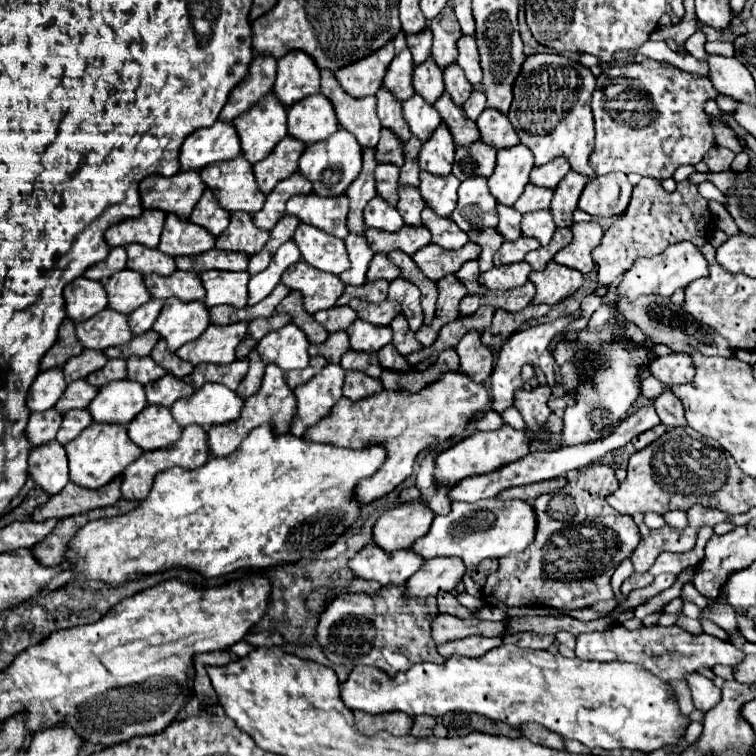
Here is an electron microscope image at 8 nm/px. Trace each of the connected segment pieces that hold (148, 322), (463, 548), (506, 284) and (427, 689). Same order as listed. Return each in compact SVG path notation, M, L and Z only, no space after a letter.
M150 300L144 306L140 306L138 310L134 310L128 316L128 326L130 326L132 334L140 336L140 334L148 332L152 328L152 324L156 322L162 306L164 306L164 300Z
M490 498L484 502L452 502L452 510L446 516L436 516L430 532L414 542L414 550L422 554L426 560L436 556L458 556L464 560L468 572L464 576L466 592L472 596L480 596L476 584L470 580L472 568L484 558L502 558L510 552L526 550L536 534L536 512L530 502L512 500L500 502L498 498Z
M516 262L512 266L494 266L492 270L488 272L482 272L478 282L490 290L490 292L496 292L496 290L512 290L512 288L518 288L518 286L524 286L524 282L528 280L528 274L530 274L530 266L526 262Z
M502 644L482 658L450 656L444 664L416 664L410 670L394 676L388 676L376 666L356 666L350 678L342 684L342 700L350 710L364 710L368 714L400 710L408 716L430 714L436 718L444 716L446 712L474 712L510 726L538 722L564 738L582 742L588 748L628 748L646 754L664 746L676 746L684 738L684 732L690 724L690 718L680 712L676 698L672 698L672 686L660 682L642 666L628 662L586 662L580 658L550 654L546 650L520 650L512 644Z

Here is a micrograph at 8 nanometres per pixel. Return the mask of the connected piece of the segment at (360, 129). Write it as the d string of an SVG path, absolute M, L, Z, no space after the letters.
M322 70L322 88L320 94L324 94L336 112L338 124L354 134L358 144L364 148L376 148L380 140L380 120L376 118L376 98L350 98L334 78L332 70Z

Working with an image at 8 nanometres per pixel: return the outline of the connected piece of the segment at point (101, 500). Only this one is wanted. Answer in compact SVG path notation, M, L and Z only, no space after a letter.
M120 478L112 480L108 486L98 488L98 490L88 490L82 486L76 486L68 482L68 486L50 496L50 500L42 506L38 506L32 514L34 522L44 522L48 518L66 518L82 512L90 512L96 508L112 506L120 500Z

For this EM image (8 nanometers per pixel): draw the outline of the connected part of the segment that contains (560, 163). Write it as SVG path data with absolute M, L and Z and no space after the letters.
M556 158L556 160L552 160L552 162L544 164L544 166L532 168L530 184L554 190L558 186L558 182L568 174L568 170L570 170L568 162L564 158Z

